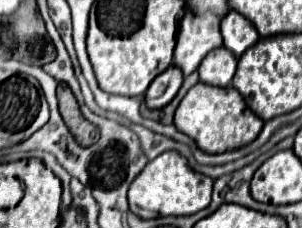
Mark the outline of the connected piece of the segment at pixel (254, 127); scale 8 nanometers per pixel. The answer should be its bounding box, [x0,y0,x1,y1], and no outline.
[175,82,263,154]

